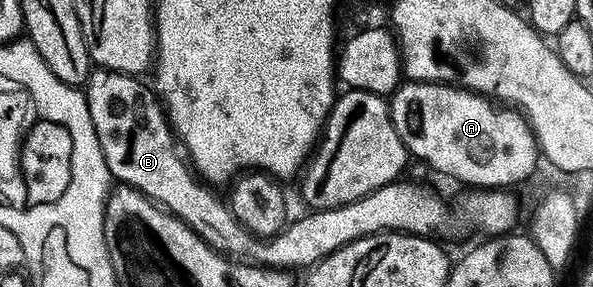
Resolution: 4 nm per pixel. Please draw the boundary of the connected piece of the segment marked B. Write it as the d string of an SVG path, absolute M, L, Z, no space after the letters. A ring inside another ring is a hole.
M94 67L85 79L85 108L89 111L89 120L93 123L93 132L97 135L96 147L103 154L107 162L107 170L114 181L128 186L134 192L142 192L146 198L153 201L166 212L172 212L177 219L184 222L192 230L194 237L205 240L210 248L220 252L221 255L232 258L243 264L256 264L263 268L280 268L294 270L293 268L308 269L317 261L329 256L333 252L346 248L364 236L374 236L376 232L408 232L410 236L423 236L426 238L442 238L441 236L465 236L476 228L482 228L485 234L505 234L514 226L517 220L517 200L509 190L469 190L466 196L457 200L457 205L452 208L443 197L421 184L411 184L406 178L398 178L393 183L375 190L370 196L359 198L350 204L338 208L322 208L320 210L306 211L302 220L290 223L281 229L276 236L262 238L253 236L238 222L224 199L216 196L210 185L202 182L197 173L193 171L188 159L183 155L175 133L169 127L165 109L154 89L145 84L140 84L137 76L128 76L125 72L110 72L108 68Z

